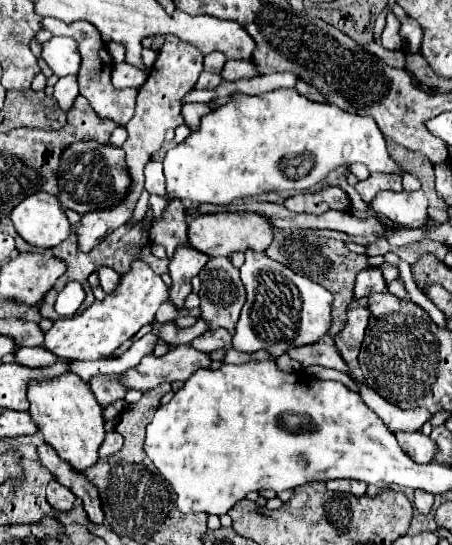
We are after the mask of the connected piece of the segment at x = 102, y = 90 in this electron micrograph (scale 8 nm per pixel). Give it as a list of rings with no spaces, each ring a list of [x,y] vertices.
[[[43,18],[41,28],[49,30],[53,36],[69,36],[77,40],[79,44],[79,52],[83,56],[81,62],[81,70],[77,74],[79,80],[79,92],[81,96],[85,96],[91,104],[91,108],[101,116],[101,118],[111,118],[117,124],[125,126],[131,118],[133,118],[133,108],[135,108],[135,96],[137,90],[117,90],[111,84],[111,72],[113,72],[113,58],[109,56],[101,34],[97,32],[97,28],[93,28],[93,24],[85,24],[85,22],[73,22],[73,24],[65,24],[63,20],[53,20],[53,18]]]

